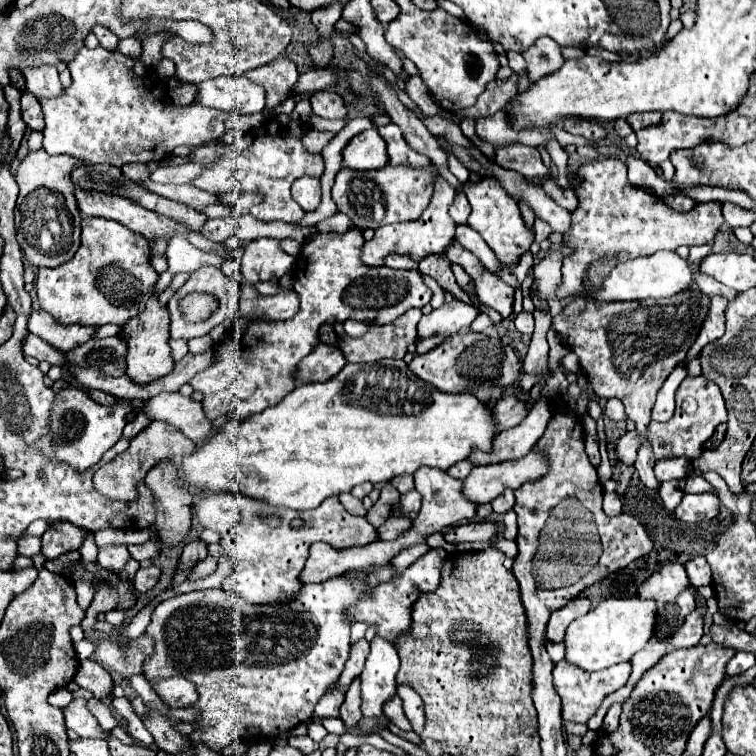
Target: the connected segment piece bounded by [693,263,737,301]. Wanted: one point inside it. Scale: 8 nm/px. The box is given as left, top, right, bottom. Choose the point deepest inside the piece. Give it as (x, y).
(706, 284)

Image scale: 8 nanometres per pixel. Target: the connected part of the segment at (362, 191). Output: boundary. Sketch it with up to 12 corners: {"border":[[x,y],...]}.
{"border":[[341,169],[337,209],[361,229],[417,219],[431,169]]}

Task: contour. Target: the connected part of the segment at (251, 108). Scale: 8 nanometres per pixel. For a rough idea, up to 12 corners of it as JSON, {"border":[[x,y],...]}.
{"border":[[243,75],[195,85],[195,101],[241,115],[265,107],[265,91]]}

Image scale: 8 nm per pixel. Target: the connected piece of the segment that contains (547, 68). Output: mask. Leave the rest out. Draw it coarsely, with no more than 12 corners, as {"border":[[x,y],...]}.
{"border":[[551,37],[535,41],[523,57],[531,83],[559,71],[561,45]]}

